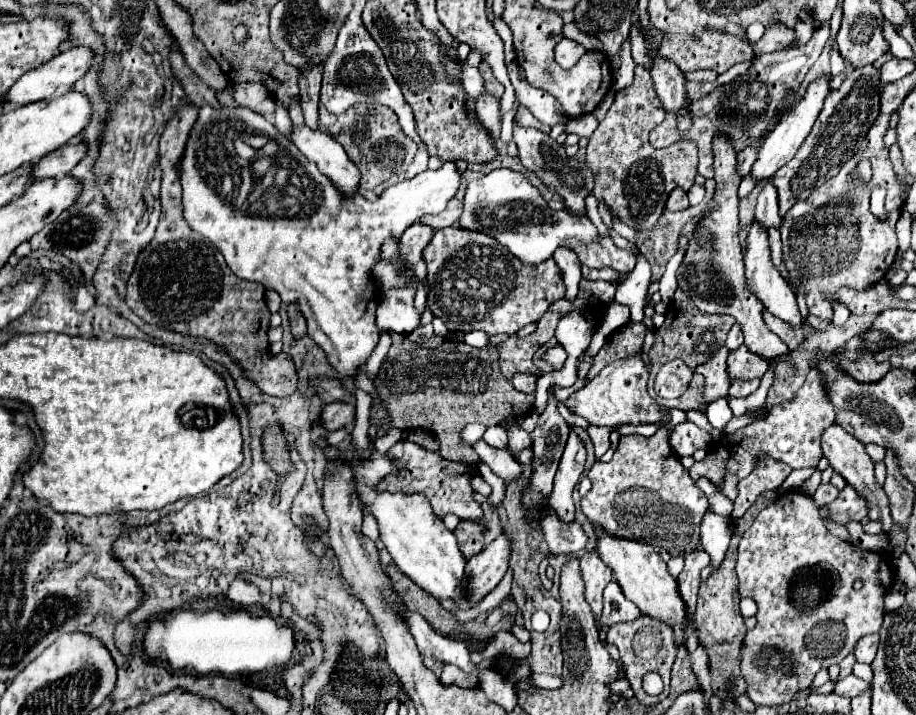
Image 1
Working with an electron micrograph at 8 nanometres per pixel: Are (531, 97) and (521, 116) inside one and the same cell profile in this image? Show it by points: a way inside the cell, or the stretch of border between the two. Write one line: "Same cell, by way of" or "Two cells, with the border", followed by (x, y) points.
Two cells, with the border (521, 105), (526, 106), (534, 115), (534, 117), (537, 118), (540, 122), (552, 127)

